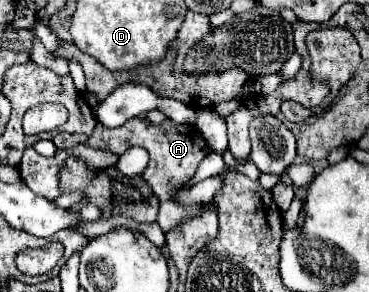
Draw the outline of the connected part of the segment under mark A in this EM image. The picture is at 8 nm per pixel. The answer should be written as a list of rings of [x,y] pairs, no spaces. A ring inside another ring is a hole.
[[[131,118],[129,122],[125,122],[119,128],[105,128],[101,124],[95,126],[91,136],[81,136],[81,134],[67,134],[67,132],[59,132],[53,138],[53,144],[57,146],[57,150],[69,150],[75,144],[89,144],[95,150],[107,150],[113,152],[117,156],[123,154],[125,148],[131,146],[141,146],[149,152],[149,164],[143,172],[143,180],[153,188],[153,194],[161,200],[161,208],[159,208],[159,216],[157,216],[157,224],[161,226],[163,232],[167,232],[169,228],[173,228],[175,224],[179,224],[183,218],[187,216],[195,216],[201,208],[201,204],[195,204],[191,208],[181,208],[175,202],[171,202],[171,196],[181,188],[181,184],[185,180],[189,180],[195,174],[197,164],[203,160],[205,154],[209,154],[211,150],[207,148],[201,132],[197,132],[195,126],[189,124],[175,124],[173,120],[165,120],[163,124],[155,126],[143,118]]]

